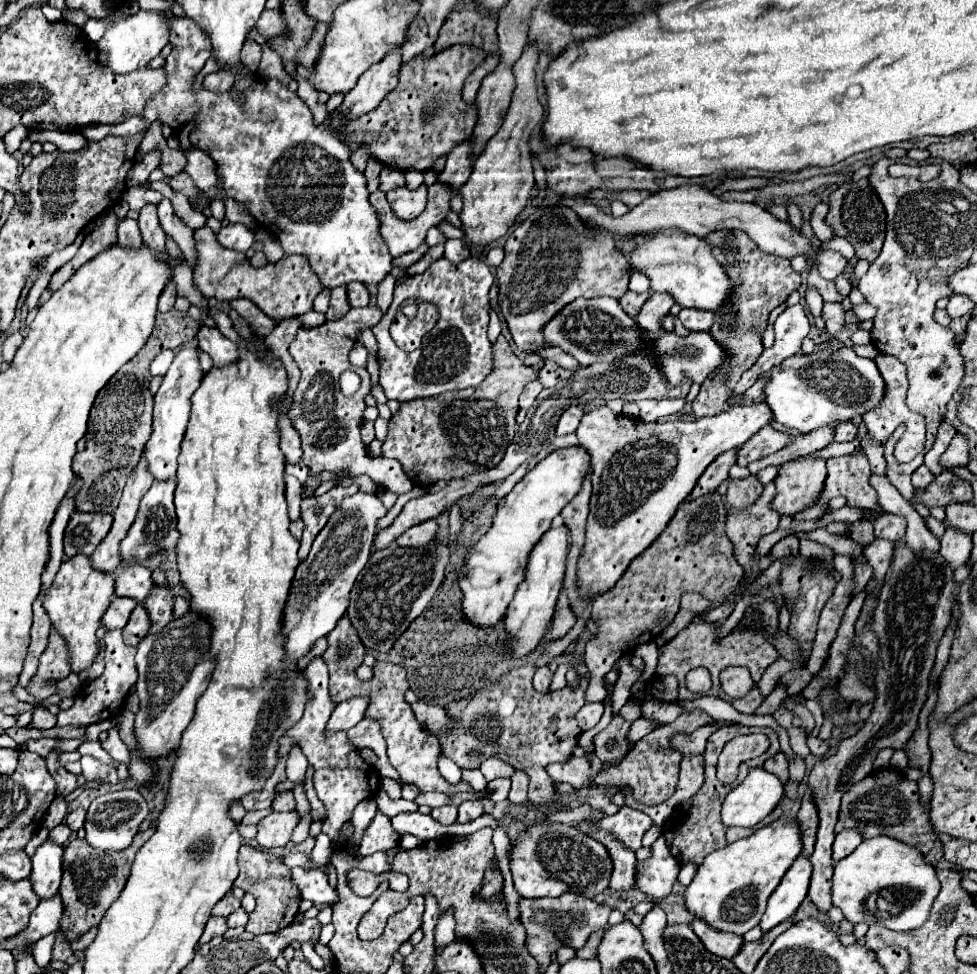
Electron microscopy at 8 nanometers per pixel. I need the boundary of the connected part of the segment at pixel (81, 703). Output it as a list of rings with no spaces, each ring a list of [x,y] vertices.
[[[108,630],[106,632],[106,670],[102,676],[98,676],[96,680],[88,682],[82,692],[78,694],[78,698],[74,700],[72,708],[62,710],[58,714],[58,726],[66,726],[66,724],[78,724],[78,726],[90,726],[94,722],[100,720],[108,720],[108,718],[116,718],[124,706],[124,698],[128,694],[128,688],[138,680],[138,670],[136,670],[136,662],[134,662],[134,654],[136,648],[126,646],[122,642],[122,632],[120,630]]]

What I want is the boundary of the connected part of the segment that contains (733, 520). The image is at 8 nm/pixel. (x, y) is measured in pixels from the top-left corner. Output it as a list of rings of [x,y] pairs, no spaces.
[[[774,482],[764,486],[762,496],[756,500],[756,504],[752,504],[752,508],[746,508],[744,512],[728,512],[726,518],[726,534],[736,548],[736,560],[740,560],[744,570],[752,570],[746,586],[772,564],[772,558],[752,558],[758,540],[778,528],[780,514],[770,508],[772,496],[776,496]]]

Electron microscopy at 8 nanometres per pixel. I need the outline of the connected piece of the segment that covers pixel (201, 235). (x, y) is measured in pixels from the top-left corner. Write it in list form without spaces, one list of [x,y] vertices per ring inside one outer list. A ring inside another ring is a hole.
[[[208,226],[196,230],[196,250],[198,250],[198,266],[194,272],[194,284],[206,298],[216,298],[226,302],[232,302],[236,298],[246,298],[252,300],[266,316],[274,320],[292,318],[312,310],[313,301],[323,288],[318,282],[320,278],[314,274],[312,266],[308,264],[308,258],[302,254],[282,256],[274,264],[256,268],[250,264],[244,252],[224,248]]]

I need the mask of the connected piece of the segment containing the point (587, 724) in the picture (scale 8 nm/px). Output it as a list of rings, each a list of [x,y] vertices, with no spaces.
[[[588,702],[588,704],[584,704],[580,708],[580,712],[576,714],[576,720],[578,720],[582,730],[590,730],[600,722],[602,712],[604,712],[604,704],[602,702]]]

